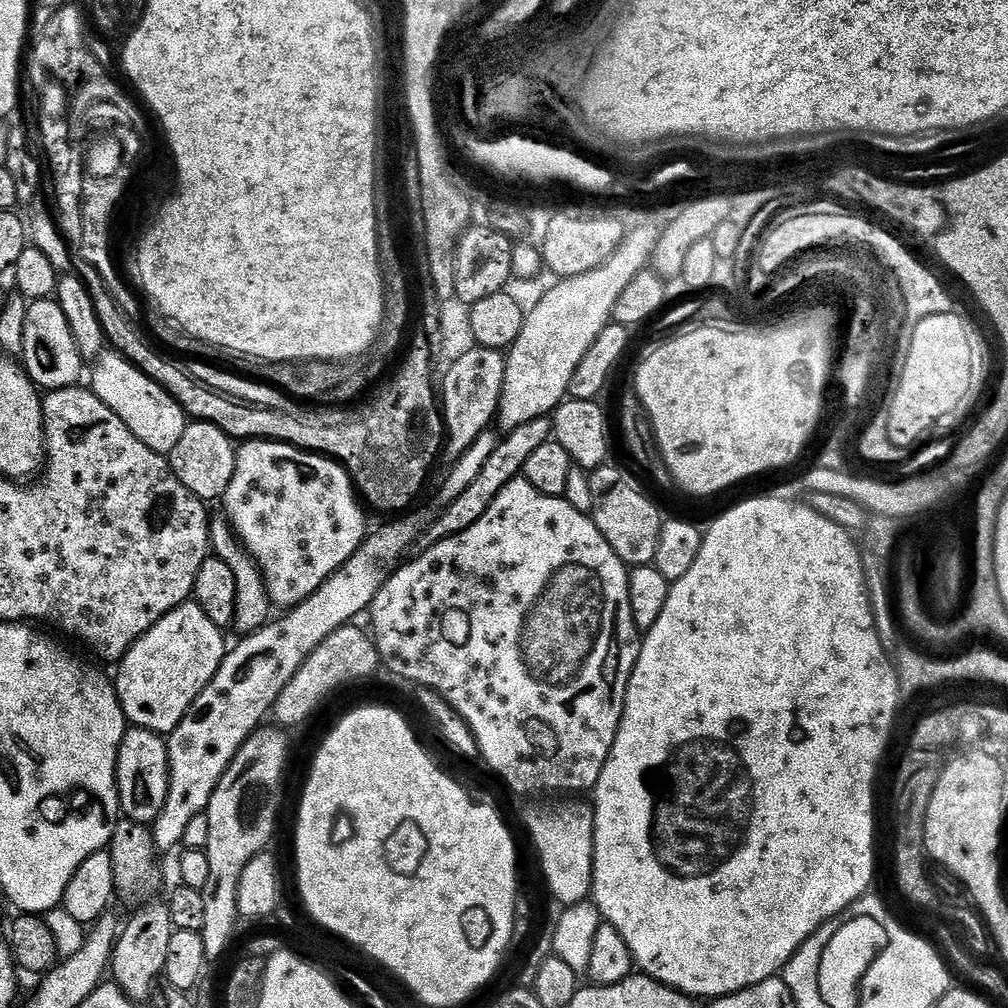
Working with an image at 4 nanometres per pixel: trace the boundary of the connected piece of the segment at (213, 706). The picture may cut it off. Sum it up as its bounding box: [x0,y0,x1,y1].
[151,430,498,854]

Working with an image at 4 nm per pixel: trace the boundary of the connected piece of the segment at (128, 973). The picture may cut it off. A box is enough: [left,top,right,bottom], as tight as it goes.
[110,902,173,1002]

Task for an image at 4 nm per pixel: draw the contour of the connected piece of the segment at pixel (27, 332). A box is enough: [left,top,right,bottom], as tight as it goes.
[22,299,83,392]

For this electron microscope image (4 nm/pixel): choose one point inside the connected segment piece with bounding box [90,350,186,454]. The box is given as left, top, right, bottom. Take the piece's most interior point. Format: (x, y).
(151, 413)

